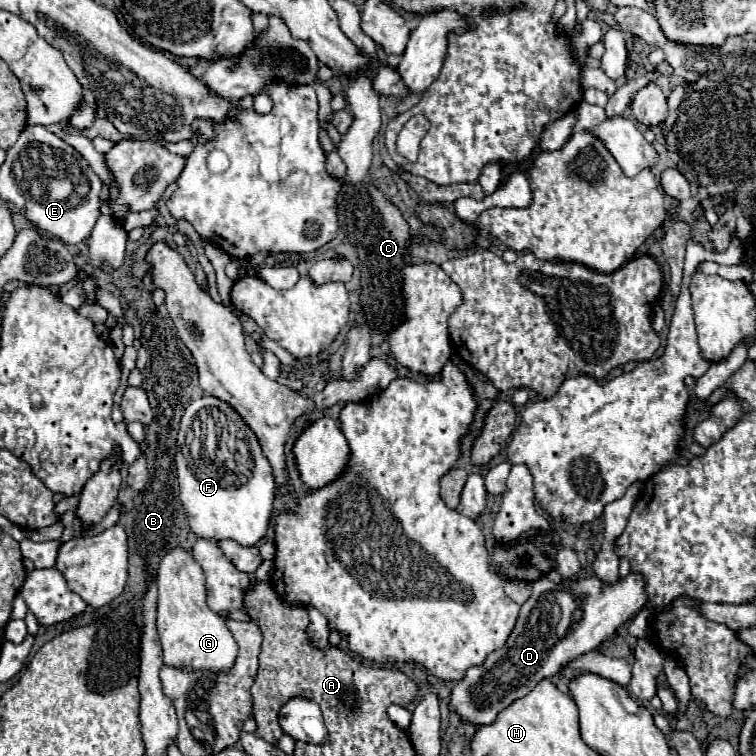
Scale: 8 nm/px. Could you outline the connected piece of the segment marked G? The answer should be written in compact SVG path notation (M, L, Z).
M185 548L167 552L157 570L159 602L157 602L157 632L163 646L163 660L169 666L185 670L213 670L223 672L233 666L237 644L225 626L225 618L211 612L207 606L205 574L201 564Z

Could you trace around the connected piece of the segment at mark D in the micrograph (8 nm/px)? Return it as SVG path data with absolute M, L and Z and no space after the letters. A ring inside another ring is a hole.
M629 574L615 586L607 586L595 576L563 580L561 586L549 578L533 582L531 596L521 606L519 620L505 648L495 650L481 666L467 670L451 692L451 708L465 724L493 724L501 710L527 696L537 682L559 674L575 658L599 648L605 638L643 608L645 600L643 578L637 574Z

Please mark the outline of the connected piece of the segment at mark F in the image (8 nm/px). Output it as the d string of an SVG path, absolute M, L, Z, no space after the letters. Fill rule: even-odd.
M203 396L193 400L181 418L177 434L179 496L191 530L209 540L235 540L249 548L265 538L273 514L275 480L253 430L223 400Z

